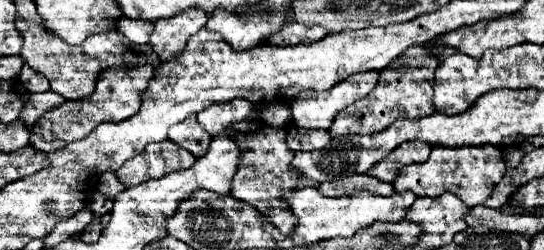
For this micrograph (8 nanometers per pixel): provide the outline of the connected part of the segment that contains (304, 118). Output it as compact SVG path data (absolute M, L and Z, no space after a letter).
M379 71L355 73L355 77L347 77L327 93L299 93L299 97L293 97L291 101L295 125L303 129L329 129L337 113L357 99L367 97L367 93L377 85L377 79Z

